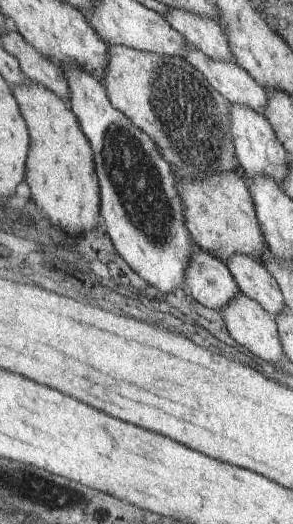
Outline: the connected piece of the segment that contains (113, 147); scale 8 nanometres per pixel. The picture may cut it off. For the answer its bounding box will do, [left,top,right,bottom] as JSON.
[64,63,197,293]

